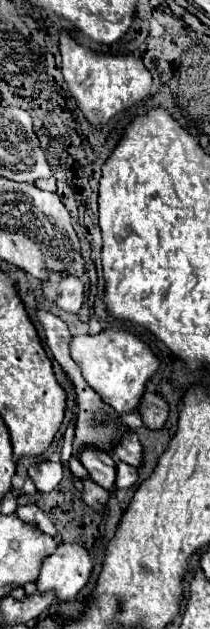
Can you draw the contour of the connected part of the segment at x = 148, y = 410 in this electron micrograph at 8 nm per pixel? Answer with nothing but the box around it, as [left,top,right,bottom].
[138,393,168,429]

